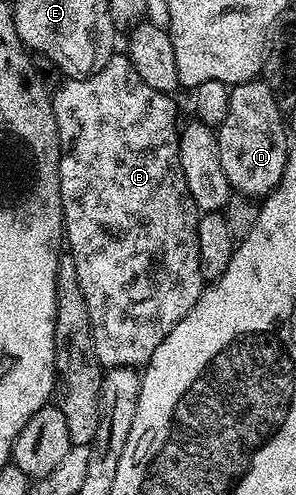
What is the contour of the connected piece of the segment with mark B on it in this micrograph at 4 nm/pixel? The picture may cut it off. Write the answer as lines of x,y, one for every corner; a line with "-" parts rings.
115,53
94,75
83,79
67,78
66,84
52,95
54,116
58,126
58,143
62,147
62,160
58,168
62,178
62,221
64,224
64,239
70,243
70,255
76,277
80,281
80,289
84,293
84,301
88,305
90,328
94,338
96,357
102,362
103,368
133,367
145,368
150,362
152,353
172,333
172,329
196,305
196,301
203,293
204,280
200,269
200,249
198,248
198,220
200,212
195,205
190,190
186,188
186,178
182,172
182,162
178,156
178,137
180,122
178,111
169,94
152,89
141,80
140,73
136,73
134,64
125,54

